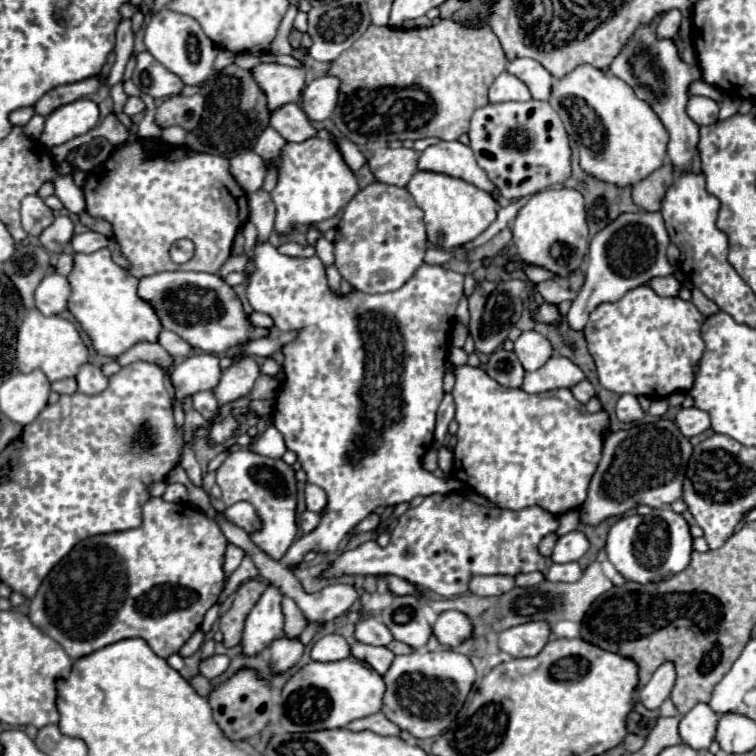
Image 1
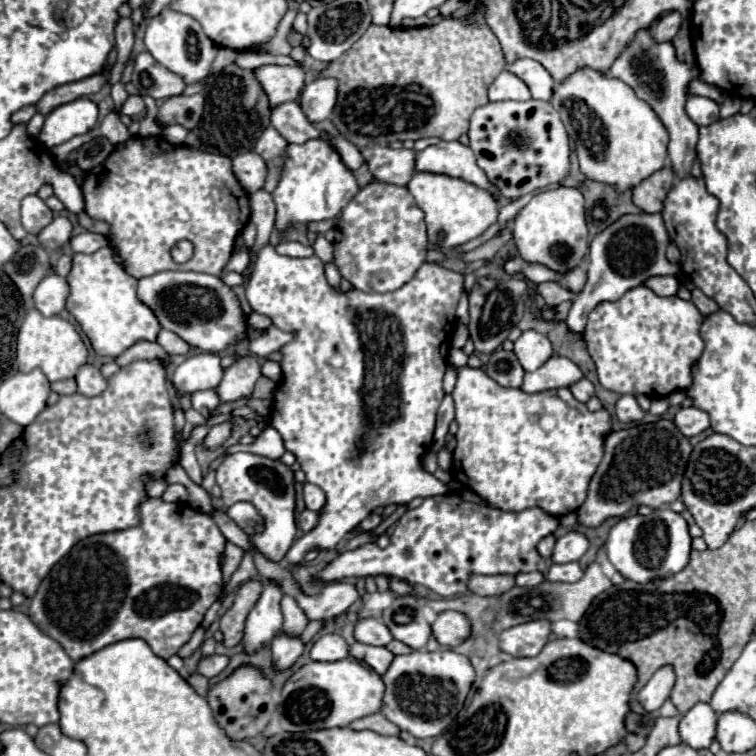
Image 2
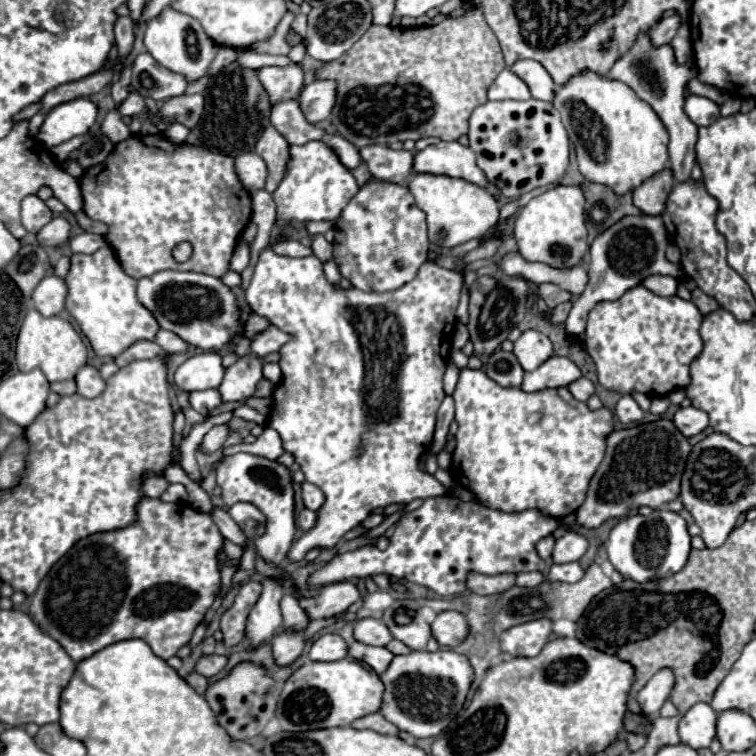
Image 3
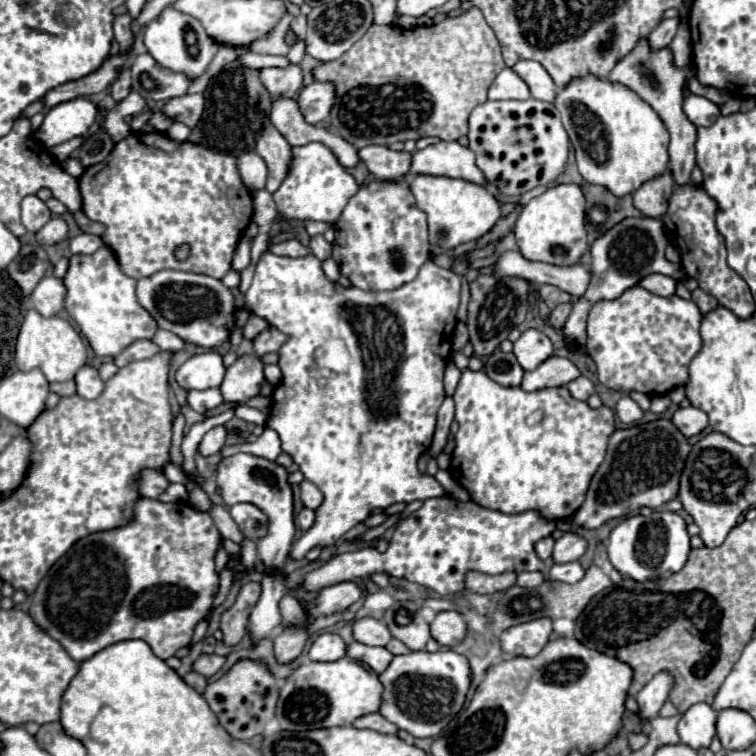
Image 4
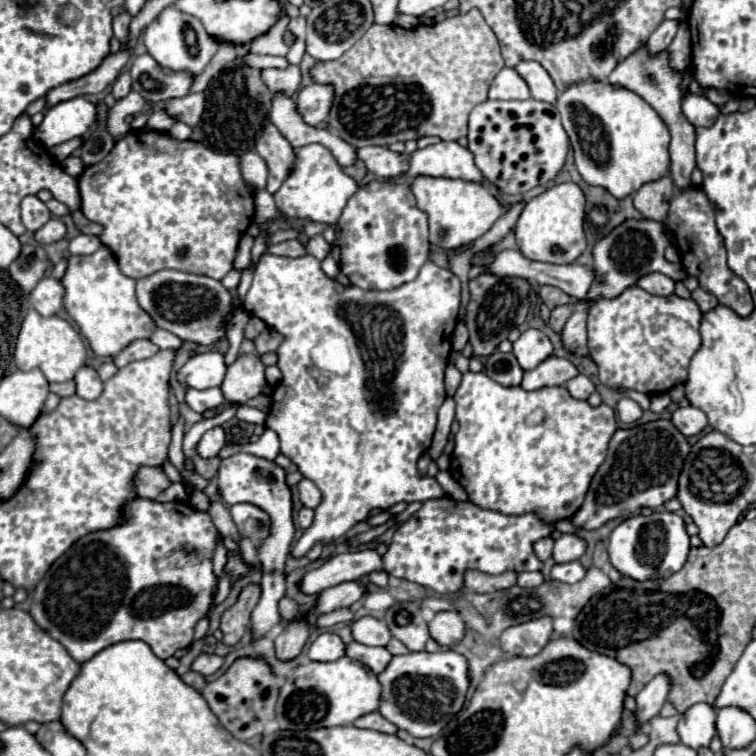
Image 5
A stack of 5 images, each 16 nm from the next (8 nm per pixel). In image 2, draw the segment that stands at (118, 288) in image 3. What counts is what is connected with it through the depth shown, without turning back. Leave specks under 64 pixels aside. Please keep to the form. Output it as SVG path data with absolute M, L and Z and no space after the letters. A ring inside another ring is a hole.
M100 248L94 254L74 254L68 284L70 296L66 308L90 338L96 354L116 358L140 340L156 340L160 322L156 320L156 314L136 296L138 280L112 260L110 248Z

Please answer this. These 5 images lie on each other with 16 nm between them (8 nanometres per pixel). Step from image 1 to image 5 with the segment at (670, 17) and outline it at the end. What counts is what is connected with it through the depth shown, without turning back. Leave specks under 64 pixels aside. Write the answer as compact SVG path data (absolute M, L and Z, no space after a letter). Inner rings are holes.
M664 20L648 38L648 50L652 54L666 50L672 42L672 38L676 36L676 28L678 28L678 20Z

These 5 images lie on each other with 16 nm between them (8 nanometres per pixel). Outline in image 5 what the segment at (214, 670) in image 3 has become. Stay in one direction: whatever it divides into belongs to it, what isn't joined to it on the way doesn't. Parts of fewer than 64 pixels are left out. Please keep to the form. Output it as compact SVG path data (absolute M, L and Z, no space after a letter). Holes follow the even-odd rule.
M200 654L194 664L192 664L192 670L202 674L202 676L212 676L220 670L220 666L224 664L224 658L222 656L216 656L216 654Z

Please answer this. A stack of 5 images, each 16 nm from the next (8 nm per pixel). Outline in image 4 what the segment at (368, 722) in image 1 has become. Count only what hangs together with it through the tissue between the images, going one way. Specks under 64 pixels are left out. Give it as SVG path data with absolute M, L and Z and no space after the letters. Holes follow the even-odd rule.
M380 712L362 716L362 718L358 718L352 726L354 726L354 728L370 728L370 730L376 730L376 732L380 732L380 734L398 734L398 728L396 728L392 722L388 722Z

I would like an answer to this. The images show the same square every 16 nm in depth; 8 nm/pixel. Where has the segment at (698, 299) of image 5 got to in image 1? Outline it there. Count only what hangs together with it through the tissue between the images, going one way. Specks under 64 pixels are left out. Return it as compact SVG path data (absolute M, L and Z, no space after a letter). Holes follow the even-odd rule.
M694 288L692 290L692 302L694 302L694 306L700 310L700 314L702 316L712 316L712 314L716 314L720 308L716 308L716 304L712 304L712 300L708 300L698 288Z

